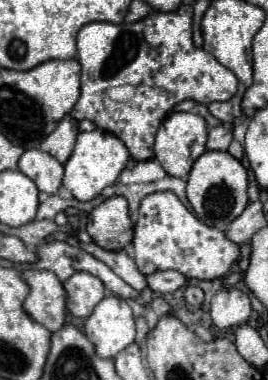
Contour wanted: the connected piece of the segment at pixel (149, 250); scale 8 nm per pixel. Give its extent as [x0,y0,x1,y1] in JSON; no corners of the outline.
[135,193,241,281]

